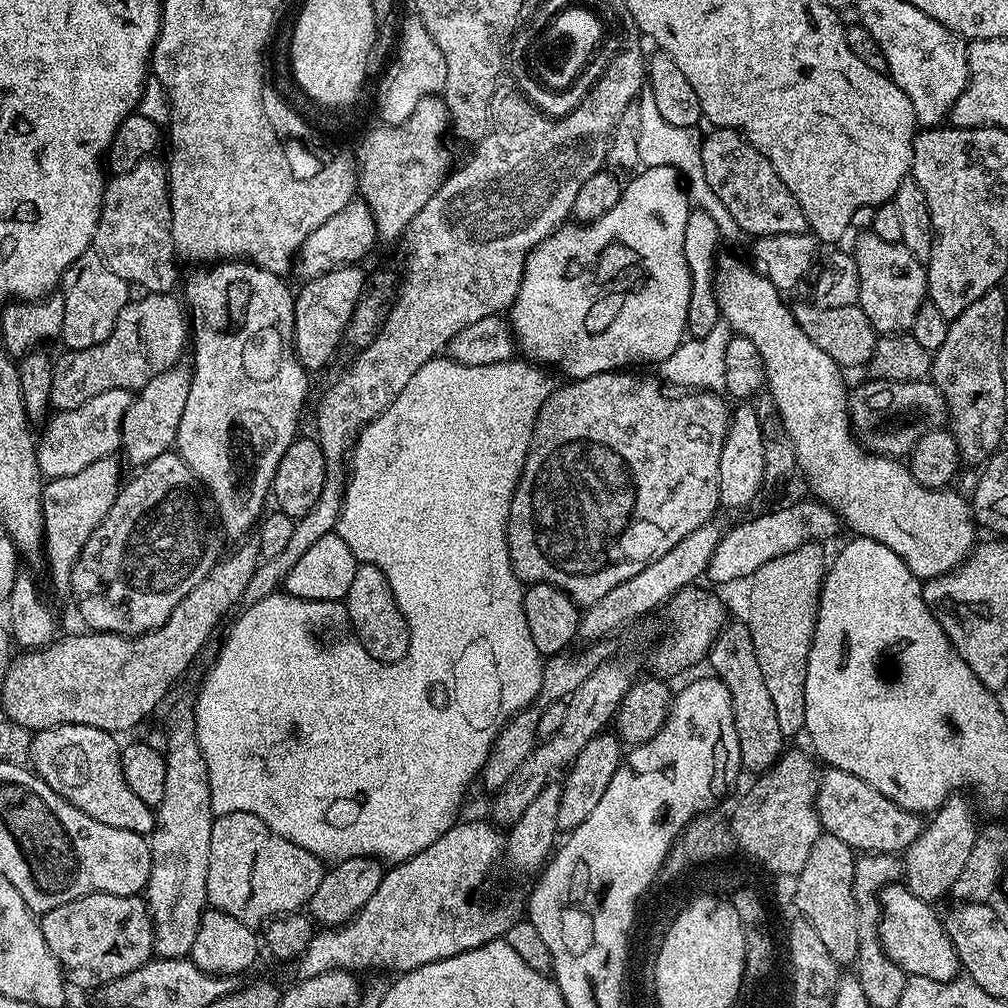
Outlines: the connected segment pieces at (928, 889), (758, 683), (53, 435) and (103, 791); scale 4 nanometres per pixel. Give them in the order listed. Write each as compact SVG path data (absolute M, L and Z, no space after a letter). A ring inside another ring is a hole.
M957 794L937 808L934 815L925 823L923 831L902 853L902 880L908 889L918 898L937 902L952 891L955 879L962 866L969 860L978 831L976 812L967 800L967 795ZM933 819L933 820L932 820ZM932 820L932 821L931 821Z
M729 623L716 636L712 648L706 657L712 663L711 671L730 690L730 706L734 714L734 730L738 734L740 762L752 774L768 771L786 751L786 737L778 730L778 718L774 711L774 702L766 690L762 670L758 667L758 658L754 654L754 642L747 623Z
M119 388L98 393L94 398L90 398L90 402L82 402L80 408L56 412L43 425L44 433L41 436L39 433L38 436L36 457L41 477L48 480L70 478L70 474L78 474L78 470L86 470L86 466L90 466L92 462L112 456L115 448L117 451L121 447L120 428L133 399L132 392Z
M63 724L44 728L33 735L30 764L50 790L66 798L66 802L82 810L82 814L90 814L94 822L147 837L156 826L156 813L126 786L126 774L122 774L120 761L121 745L116 744L116 740L113 733L94 726Z

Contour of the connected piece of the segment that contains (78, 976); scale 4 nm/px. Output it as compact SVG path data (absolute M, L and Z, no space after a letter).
M101 892L86 894L43 913L39 917L39 922L42 938L46 938L46 946L50 946L54 958L60 963L60 969L64 972L67 983L73 989L101 988L114 978L122 978L122 974L130 974L130 970L138 970L138 966L142 966L154 956L152 916L148 912L147 903L140 896L119 896Z

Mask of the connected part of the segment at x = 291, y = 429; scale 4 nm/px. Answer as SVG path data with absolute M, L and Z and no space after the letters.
M229 260L227 262L216 262L211 267L204 266L196 272L184 284L184 296L182 295L183 303L186 305L187 311L190 313L190 324L196 327L196 364L192 368L192 385L190 386L190 395L186 398L186 406L182 409L182 422L178 422L178 434L176 435L176 443L174 445L175 451L180 453L180 457L190 466L190 470L194 473L205 489L210 493L212 502L216 506L216 515L222 525L223 531L229 537L240 536L236 538L244 538L248 531L257 527L258 521L265 515L266 507L264 508L264 499L269 499L272 483L274 482L274 474L278 470L278 462L282 462L282 454L286 454L286 450L292 445L293 440L297 439L300 428L300 415L304 412L304 403L308 400L308 380L310 380L309 373L304 371L302 365L298 362L296 357L296 347L292 344L292 327L294 326L294 302L296 301L293 289L288 289L288 284L284 281L283 275L271 272L265 268L258 267L257 264L250 264L247 260Z

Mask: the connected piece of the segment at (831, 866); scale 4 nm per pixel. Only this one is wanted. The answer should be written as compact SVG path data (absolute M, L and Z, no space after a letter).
M821 834L806 857L799 876L794 880L794 897L798 911L814 926L815 932L830 950L837 966L855 965L858 954L858 910L854 898L854 866L857 853L846 842Z

